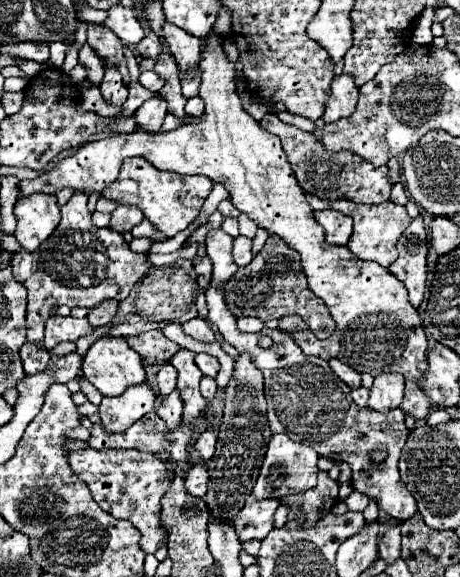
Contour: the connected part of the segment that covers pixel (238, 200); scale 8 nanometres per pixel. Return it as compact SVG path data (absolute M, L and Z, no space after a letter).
M215 30L205 38L199 70L199 96L205 100L205 112L199 122L181 124L177 130L163 134L131 132L89 142L81 146L75 156L61 160L51 172L45 172L35 180L21 180L21 196L35 192L55 194L61 188L83 190L89 194L101 192L115 182L123 160L129 156L147 158L157 170L189 176L201 174L217 184L223 184L233 206L241 214L249 216L269 234L277 234L289 248L301 254L301 266L307 276L309 290L327 304L333 320L337 322L335 332L327 340L316 338L298 315L282 317L277 330L289 334L309 356L319 356L323 360L337 358L357 372L367 372L371 376L379 376L381 372L403 374L405 398L399 408L415 420L425 420L433 404L419 388L417 380L427 370L427 336L417 310L407 300L407 288L403 288L403 284L399 284L387 268L359 260L347 246L327 244L325 230L315 222L313 210L295 180L279 138L263 130L261 124L243 110L241 98L235 90L235 64L227 58L221 46L221 36Z

